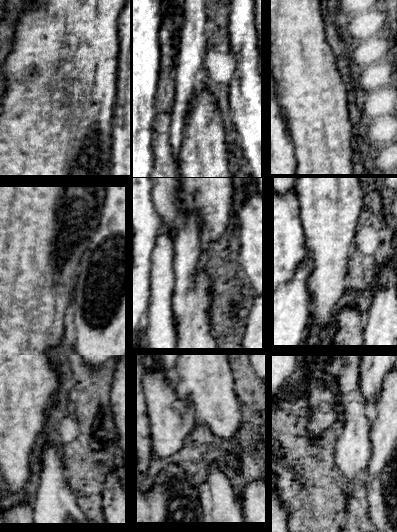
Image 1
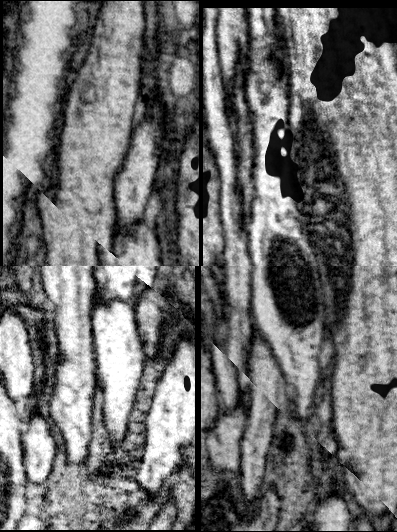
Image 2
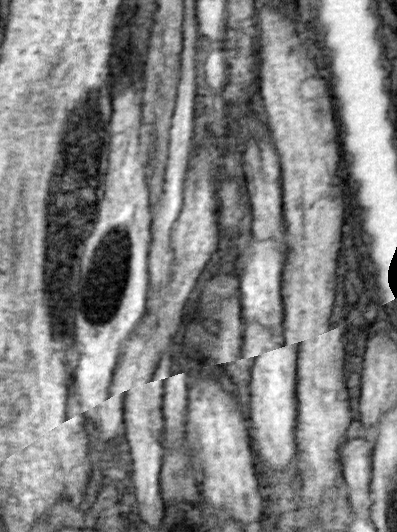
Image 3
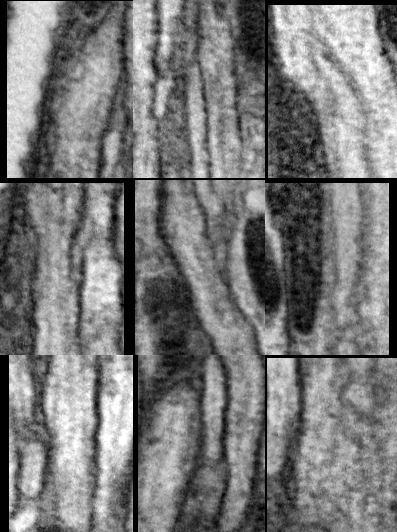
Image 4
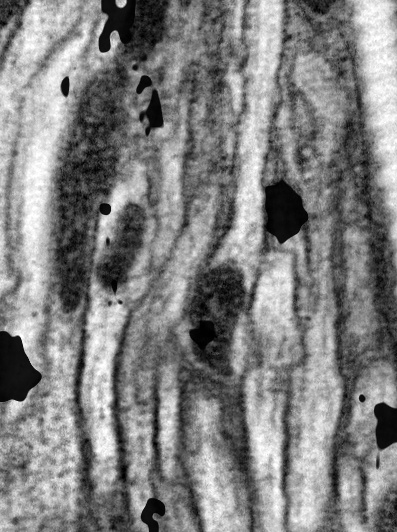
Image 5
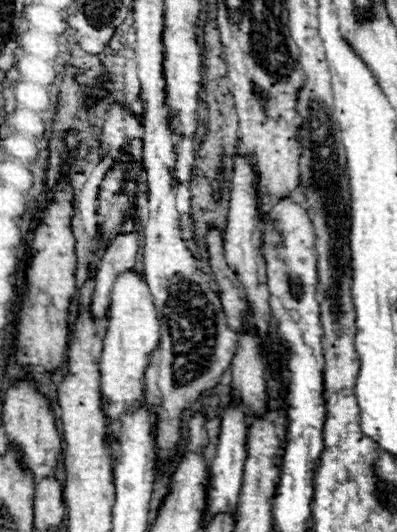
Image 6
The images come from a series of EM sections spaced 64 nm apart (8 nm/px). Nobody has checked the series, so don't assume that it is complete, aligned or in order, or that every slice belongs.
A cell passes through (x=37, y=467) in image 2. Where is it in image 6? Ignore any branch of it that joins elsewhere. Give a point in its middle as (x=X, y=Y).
(x=49, y=510)

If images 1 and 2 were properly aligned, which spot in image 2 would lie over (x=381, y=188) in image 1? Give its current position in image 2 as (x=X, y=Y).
(x=18, y=193)

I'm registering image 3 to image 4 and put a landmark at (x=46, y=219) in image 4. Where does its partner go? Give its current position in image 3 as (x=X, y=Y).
(x=318, y=235)

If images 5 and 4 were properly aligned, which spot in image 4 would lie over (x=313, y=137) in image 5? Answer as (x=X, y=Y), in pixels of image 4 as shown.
(x=87, y=139)

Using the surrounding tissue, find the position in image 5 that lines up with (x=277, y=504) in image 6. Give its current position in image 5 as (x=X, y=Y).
(x=122, y=487)

